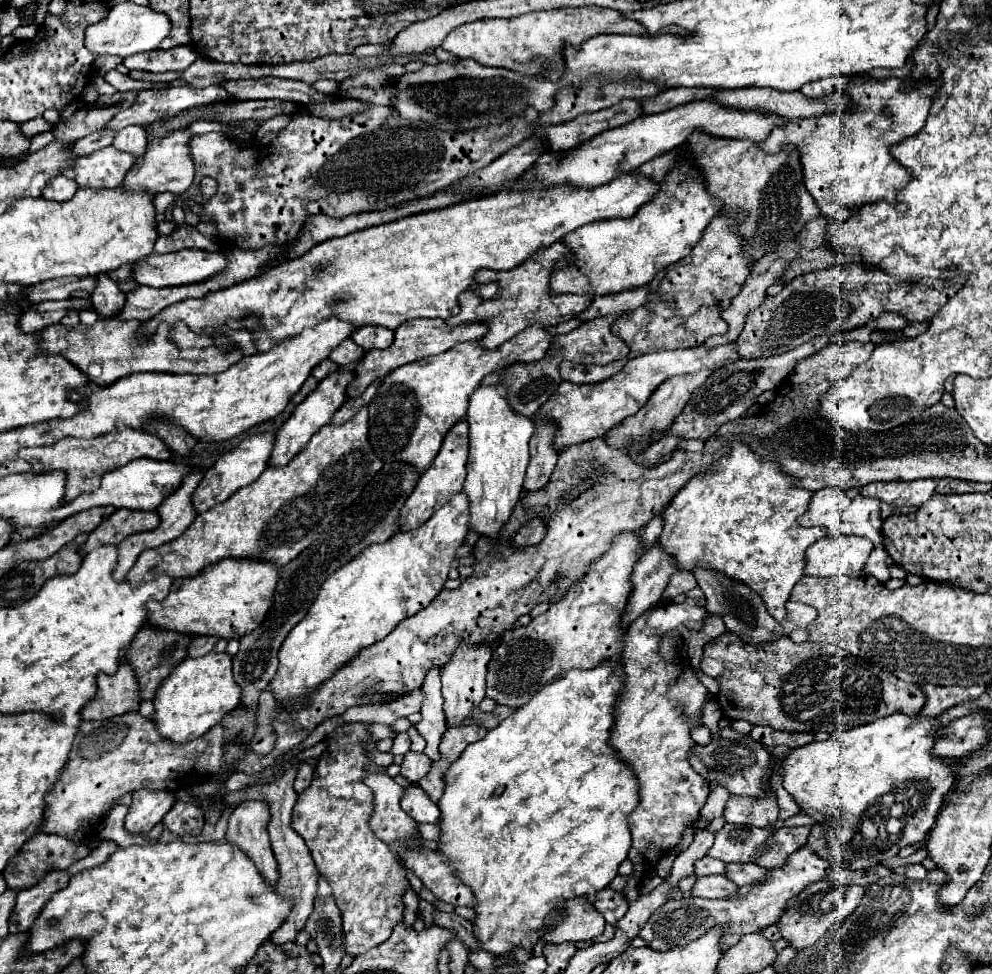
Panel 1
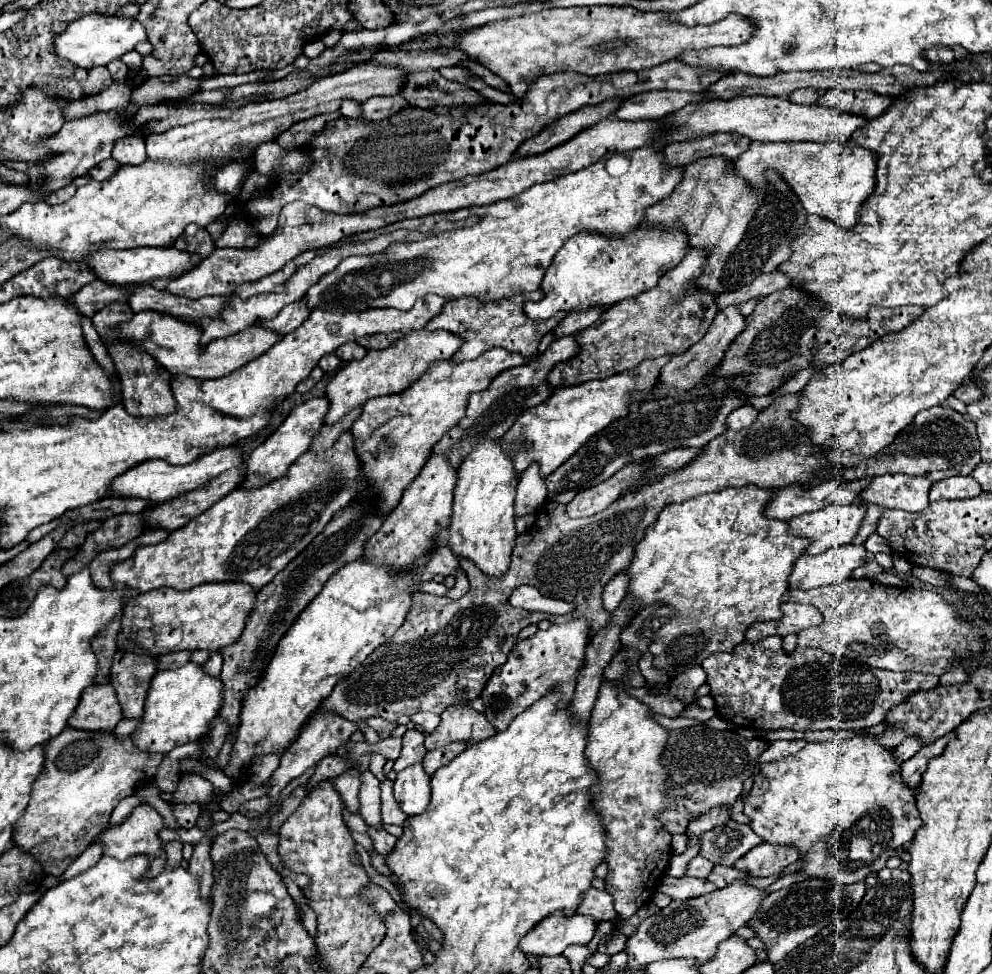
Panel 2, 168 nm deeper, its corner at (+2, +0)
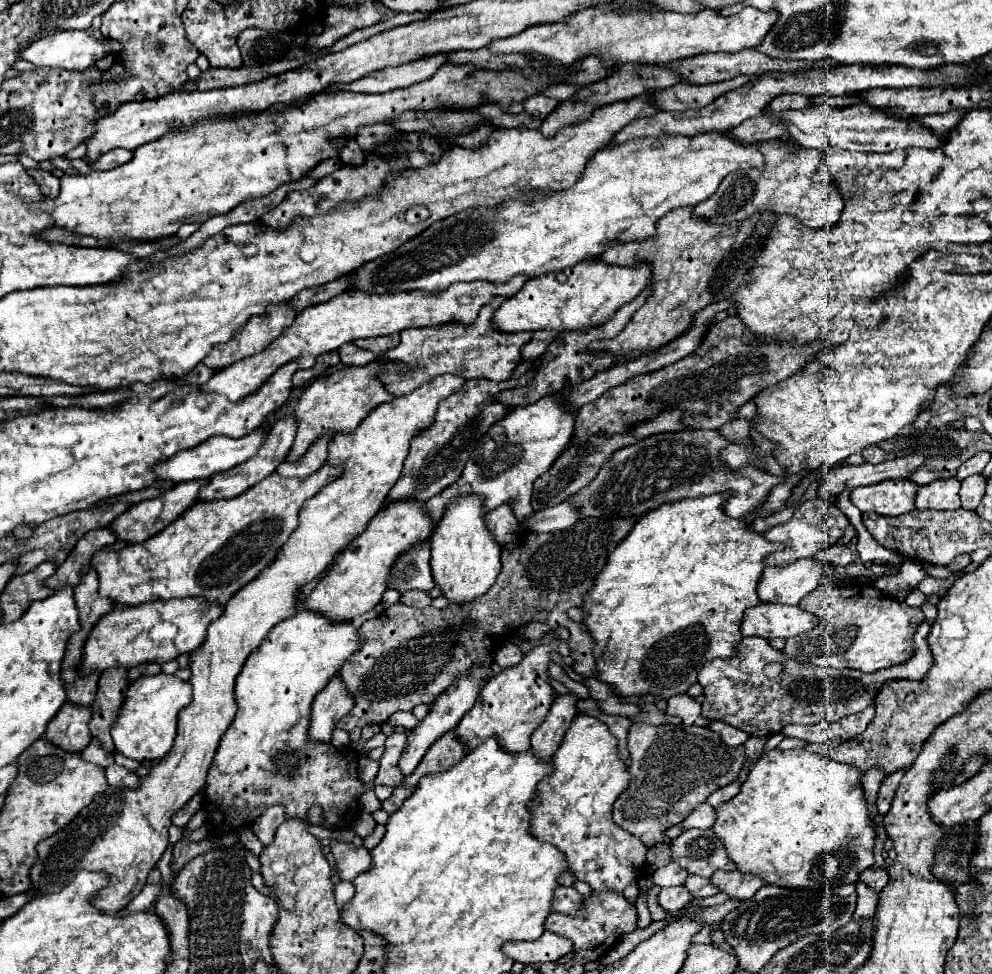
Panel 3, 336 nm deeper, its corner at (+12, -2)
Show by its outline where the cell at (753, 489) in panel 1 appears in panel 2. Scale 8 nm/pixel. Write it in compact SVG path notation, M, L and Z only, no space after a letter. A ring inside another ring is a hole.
M742 486L742 488L724 488L720 490L718 494L702 494L702 496L696 496L688 502L682 502L682 504L668 504L658 520L646 528L646 534L644 538L640 540L640 544L634 548L634 558L632 558L632 564L628 566L628 578L630 578L630 584L628 584L628 594L632 596L632 616L636 616L642 608L646 606L652 606L652 604L662 604L662 606L670 606L674 608L676 614L672 614L670 622L662 624L654 634L652 634L652 644L648 646L650 654L652 654L652 666L654 668L660 668L660 670L670 670L670 672L676 672L676 674L682 674L684 670L690 670L694 666L702 666L702 662L710 656L710 654L716 654L716 652L732 652L736 644L744 642L744 634L746 630L756 624L756 622L766 622L766 620L780 620L782 618L782 612L780 612L780 604L782 604L782 596L784 592L788 590L788 576L792 572L792 564L794 560L808 548L808 538L794 538L788 534L788 524L786 522L780 522L780 520L770 520L770 518L764 518L762 512L766 508L766 504L770 502L770 496L772 492L770 490L762 490L758 486Z

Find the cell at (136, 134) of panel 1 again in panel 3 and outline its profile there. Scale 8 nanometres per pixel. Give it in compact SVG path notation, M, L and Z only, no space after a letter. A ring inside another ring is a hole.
M116 148L116 150L110 150L108 154L104 154L104 156L100 156L96 162L88 162L94 170L112 170L112 168L116 168L116 166L120 166L120 164L126 164L126 162L130 162L132 160L132 152L130 150L120 150L120 148Z

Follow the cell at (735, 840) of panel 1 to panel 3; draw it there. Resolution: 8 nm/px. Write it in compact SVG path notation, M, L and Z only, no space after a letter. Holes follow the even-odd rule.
M712 828L686 830L672 840L672 860L690 874L710 878L716 870L734 870L736 864L728 858L724 844Z

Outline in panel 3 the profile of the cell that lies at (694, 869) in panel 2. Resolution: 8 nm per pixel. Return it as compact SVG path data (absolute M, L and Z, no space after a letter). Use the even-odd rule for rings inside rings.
M670 862L668 866L662 866L652 872L652 880L656 886L680 886L686 882L688 876L690 874L686 870L680 870L680 866L676 866L676 862Z

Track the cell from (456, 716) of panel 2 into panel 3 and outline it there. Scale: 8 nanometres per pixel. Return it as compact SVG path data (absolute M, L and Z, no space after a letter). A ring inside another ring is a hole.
M450 730L446 732L442 738L438 738L430 748L428 752L424 754L422 762L418 764L418 768L414 770L412 776L408 776L406 784L408 786L416 786L418 780L426 774L432 774L432 772L442 772L442 770L448 770L450 766L454 766L456 762L460 762L466 754L466 746L458 740L456 732Z

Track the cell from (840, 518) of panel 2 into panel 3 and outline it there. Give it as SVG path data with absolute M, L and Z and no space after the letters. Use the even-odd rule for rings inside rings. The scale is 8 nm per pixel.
M816 496L814 500L808 500L808 502L800 504L794 510L794 516L788 522L778 524L778 526L764 532L764 536L768 540L782 542L792 550L792 552L774 552L774 554L770 554L766 558L766 564L768 566L784 566L784 564L790 564L790 562L800 560L800 558L812 558L820 550L836 544L842 538L846 526L848 526L848 518L842 514L842 510L838 506L834 506L834 504L824 502L820 496Z

